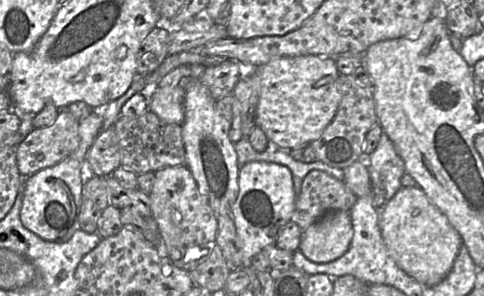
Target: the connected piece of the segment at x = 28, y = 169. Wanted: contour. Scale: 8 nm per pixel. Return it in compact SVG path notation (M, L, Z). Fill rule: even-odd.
M59 109L56 120L48 126L34 127L16 146L16 160L19 173L32 175L41 169L53 166L70 155L79 145L79 119Z

